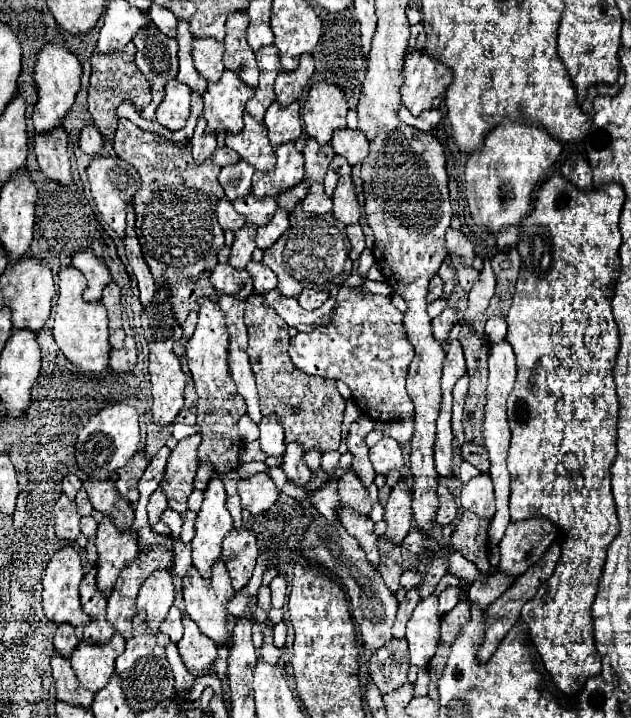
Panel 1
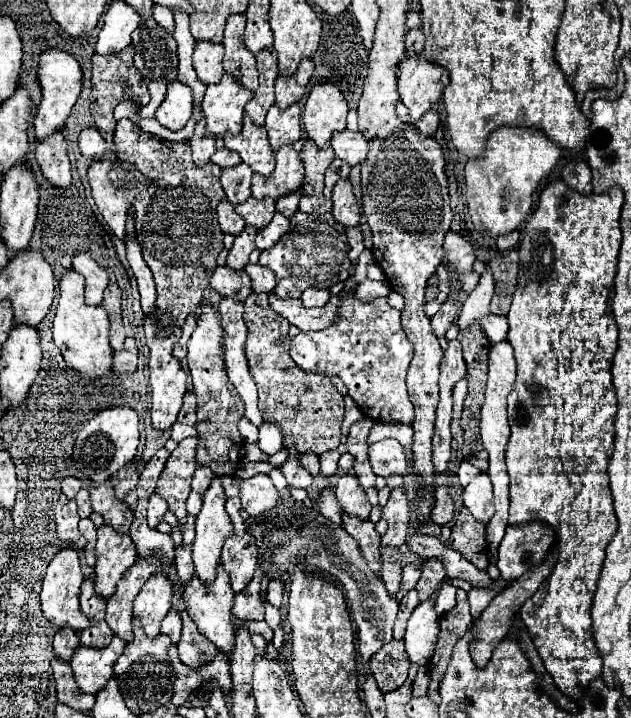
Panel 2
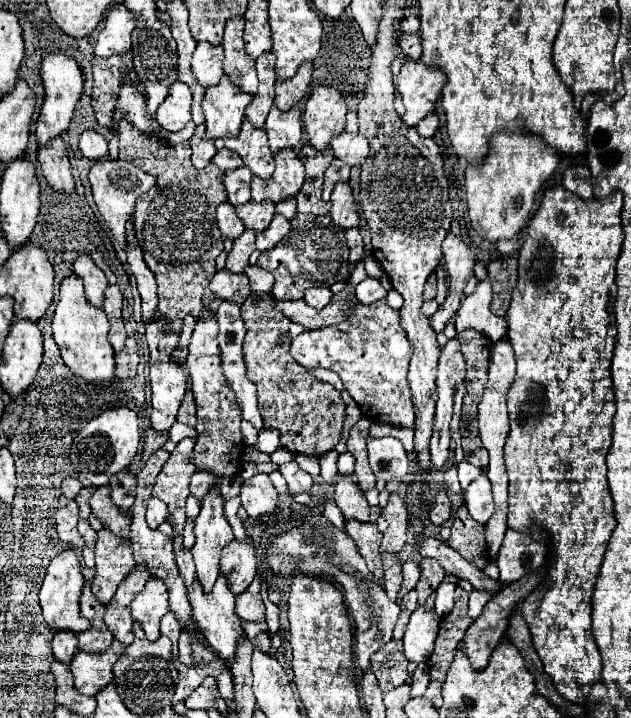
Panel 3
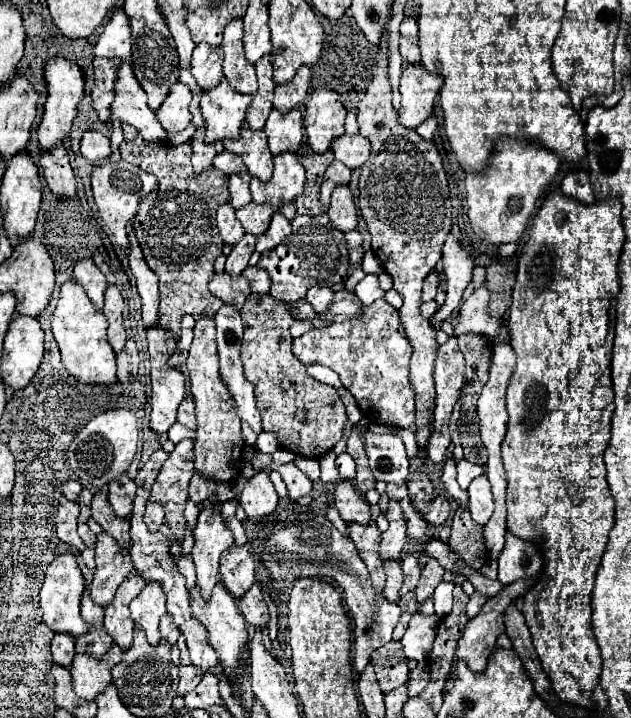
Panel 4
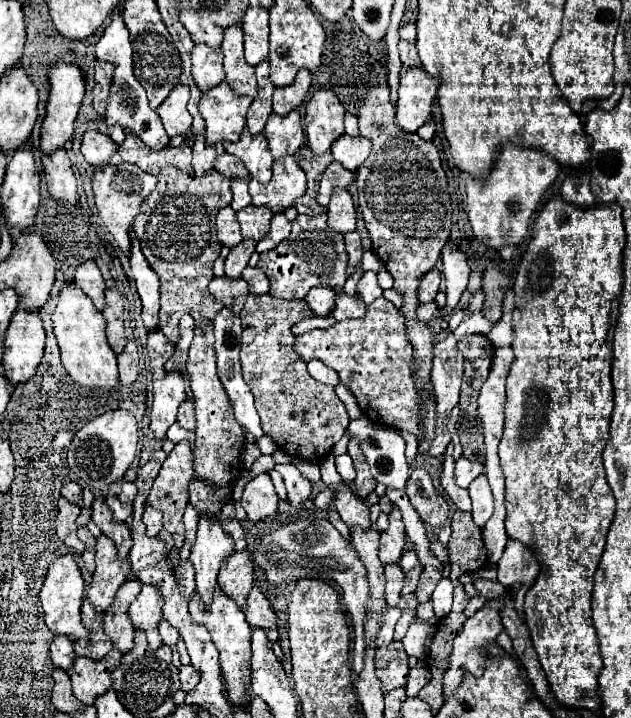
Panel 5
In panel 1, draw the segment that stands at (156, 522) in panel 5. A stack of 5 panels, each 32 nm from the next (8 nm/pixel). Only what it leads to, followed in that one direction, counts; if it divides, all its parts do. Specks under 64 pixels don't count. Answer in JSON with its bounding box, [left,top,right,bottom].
[148,488,168,526]

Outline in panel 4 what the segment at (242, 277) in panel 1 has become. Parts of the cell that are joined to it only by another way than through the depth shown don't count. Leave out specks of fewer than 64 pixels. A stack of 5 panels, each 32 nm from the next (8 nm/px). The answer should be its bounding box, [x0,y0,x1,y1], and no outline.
[210,272,250,308]

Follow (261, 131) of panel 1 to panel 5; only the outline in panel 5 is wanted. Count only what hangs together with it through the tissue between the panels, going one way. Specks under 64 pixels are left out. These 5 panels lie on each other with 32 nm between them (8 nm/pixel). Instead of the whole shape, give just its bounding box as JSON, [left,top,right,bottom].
[224,128,272,184]

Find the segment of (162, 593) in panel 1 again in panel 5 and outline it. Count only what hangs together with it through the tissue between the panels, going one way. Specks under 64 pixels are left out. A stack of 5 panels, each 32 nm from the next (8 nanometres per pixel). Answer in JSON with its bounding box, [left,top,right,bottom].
[130,584,164,648]

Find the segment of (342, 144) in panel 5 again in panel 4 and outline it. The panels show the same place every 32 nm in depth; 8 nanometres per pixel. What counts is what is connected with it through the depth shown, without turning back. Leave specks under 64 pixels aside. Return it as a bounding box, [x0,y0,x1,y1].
[332,134,370,168]

